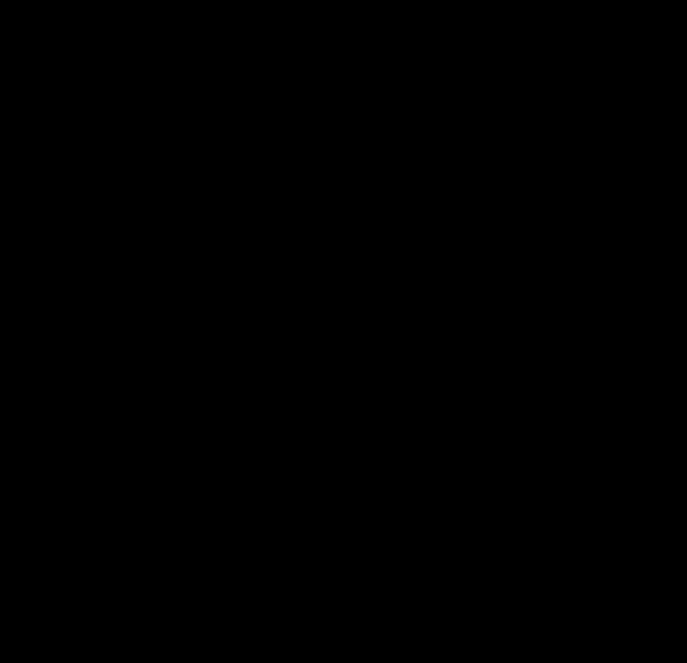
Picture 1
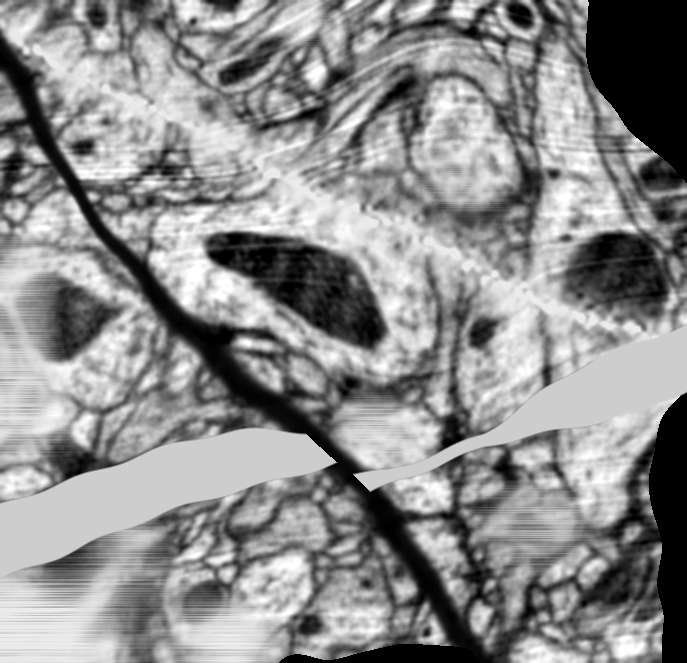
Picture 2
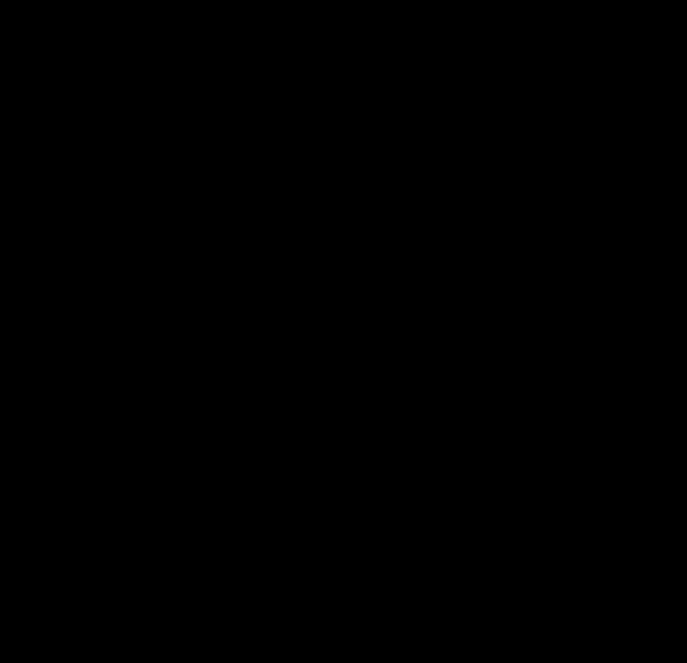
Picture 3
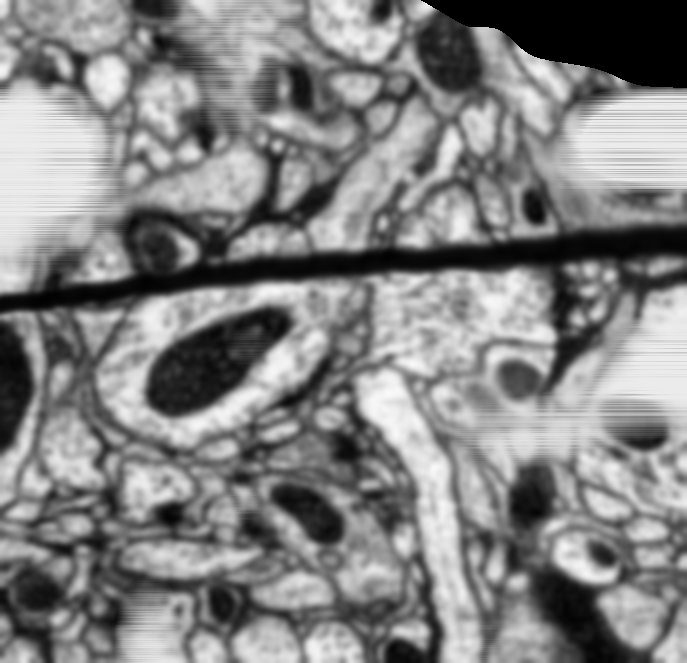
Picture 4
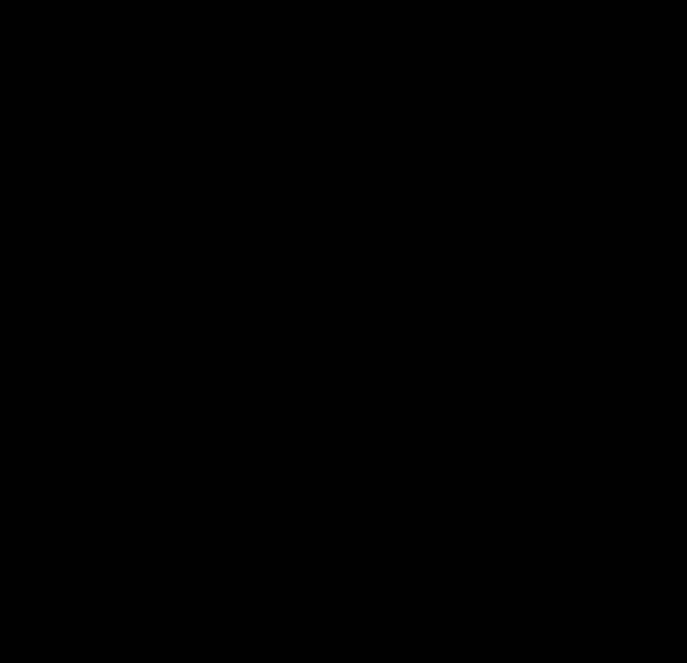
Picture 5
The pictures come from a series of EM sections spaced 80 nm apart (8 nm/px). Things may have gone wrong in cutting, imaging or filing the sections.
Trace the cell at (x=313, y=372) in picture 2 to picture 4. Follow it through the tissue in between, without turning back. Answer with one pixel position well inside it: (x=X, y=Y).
(x=222, y=450)

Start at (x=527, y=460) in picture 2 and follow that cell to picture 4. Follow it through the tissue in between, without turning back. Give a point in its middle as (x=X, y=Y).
(x=36, y=484)

